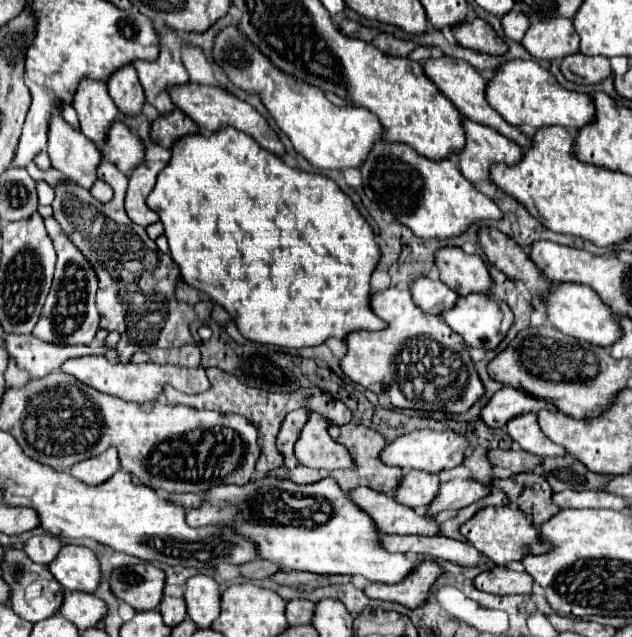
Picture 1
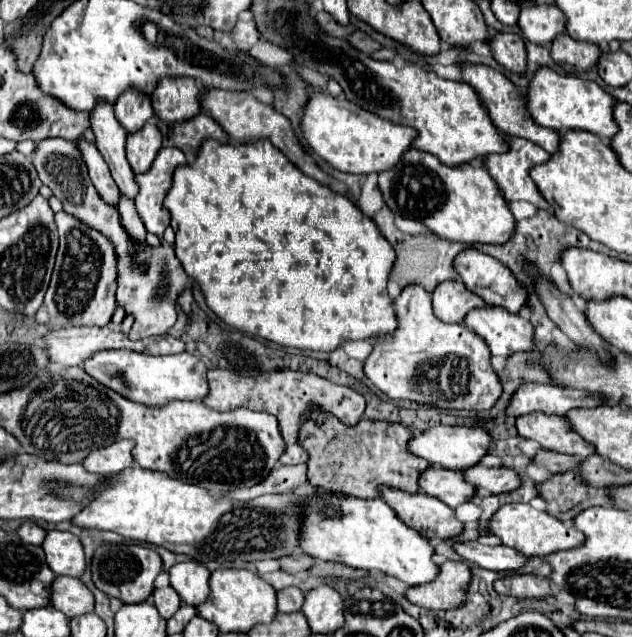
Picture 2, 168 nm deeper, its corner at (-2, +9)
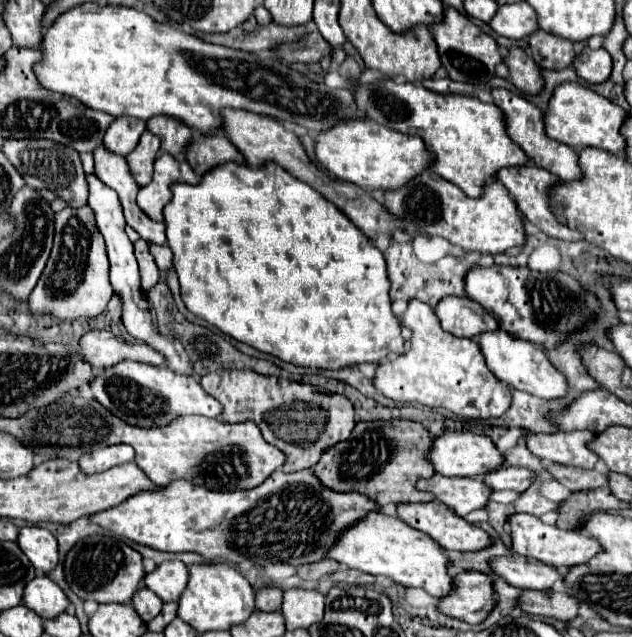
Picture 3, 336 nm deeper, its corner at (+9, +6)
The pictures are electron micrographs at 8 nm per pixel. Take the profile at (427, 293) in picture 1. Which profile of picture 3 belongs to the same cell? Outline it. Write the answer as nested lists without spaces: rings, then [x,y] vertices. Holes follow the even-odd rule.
[[[443,297],[435,307],[435,315],[441,327],[457,337],[477,337],[483,331],[497,329],[497,321],[469,297]]]

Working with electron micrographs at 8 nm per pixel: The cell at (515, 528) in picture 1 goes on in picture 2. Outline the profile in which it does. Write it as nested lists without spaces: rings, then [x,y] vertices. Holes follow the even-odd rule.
[[[530,504],[502,506],[490,522],[490,532],[500,536],[506,546],[520,550],[522,554],[532,554],[532,556],[540,556],[540,558],[554,554],[554,552],[560,552],[560,550],[580,548],[586,540],[584,534],[580,530],[576,530],[574,526],[562,524],[558,518],[550,516],[548,512],[538,512]]]

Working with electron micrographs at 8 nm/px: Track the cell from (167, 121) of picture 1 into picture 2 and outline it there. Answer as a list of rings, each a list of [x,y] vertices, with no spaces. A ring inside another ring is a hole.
[[[198,114],[196,118],[176,124],[172,128],[174,146],[184,150],[184,154],[188,156],[190,162],[198,156],[202,142],[208,138],[218,140],[220,144],[228,142],[228,134],[218,126],[218,122],[212,116],[206,116],[206,114]]]

